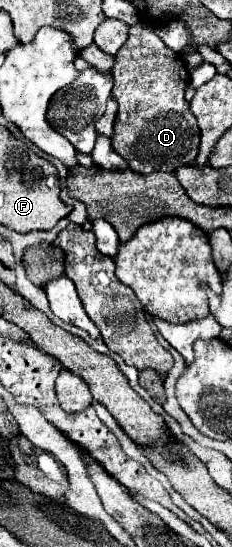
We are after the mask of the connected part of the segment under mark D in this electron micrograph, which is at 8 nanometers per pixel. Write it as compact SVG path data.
M137 22L129 30L129 40L115 54L115 66L111 74L115 80L113 96L119 104L111 144L113 150L129 162L131 170L139 174L149 174L153 170L173 172L179 166L193 164L199 150L199 126L197 118L189 110L189 102L185 100L185 88L189 86L189 72L185 60L169 46L165 46L165 42L155 34L155 30L149 24Z

